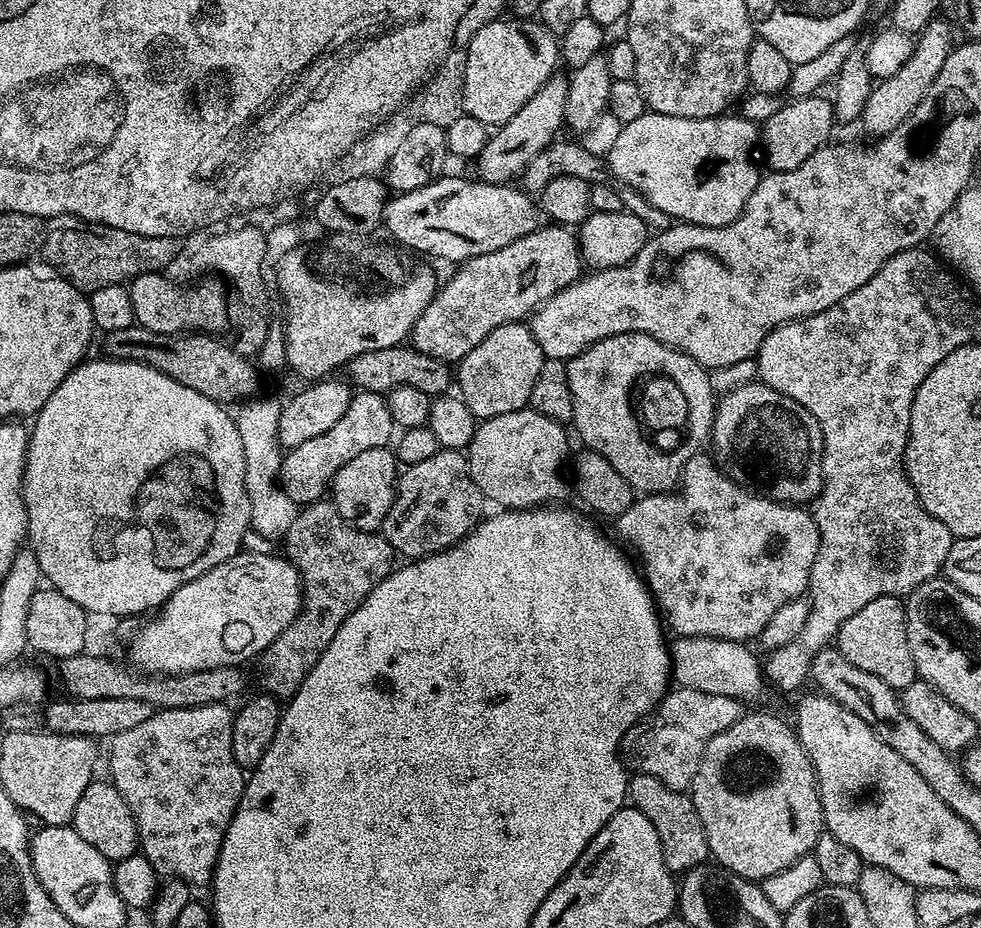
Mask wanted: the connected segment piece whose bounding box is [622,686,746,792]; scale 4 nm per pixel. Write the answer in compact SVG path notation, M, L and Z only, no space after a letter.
M673 687L660 701L650 717L649 728L637 726L632 729L630 738L622 744L622 756L628 759L633 773L641 772L666 782L670 790L688 792L692 779L700 765L704 747L722 730L734 726L746 714L741 701L722 694L706 694L702 690Z

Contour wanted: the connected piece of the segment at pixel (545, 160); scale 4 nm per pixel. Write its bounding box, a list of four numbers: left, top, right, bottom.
[522,138,670,230]

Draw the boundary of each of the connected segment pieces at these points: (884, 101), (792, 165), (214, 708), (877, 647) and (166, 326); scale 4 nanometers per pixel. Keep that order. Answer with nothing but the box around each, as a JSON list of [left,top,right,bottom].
[[859,18,953,138],[762,94,834,172],[108,704,246,886],[834,596,918,690],[130,272,228,334]]

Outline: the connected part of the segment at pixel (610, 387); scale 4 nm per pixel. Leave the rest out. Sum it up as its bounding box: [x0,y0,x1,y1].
[567,332,718,493]

